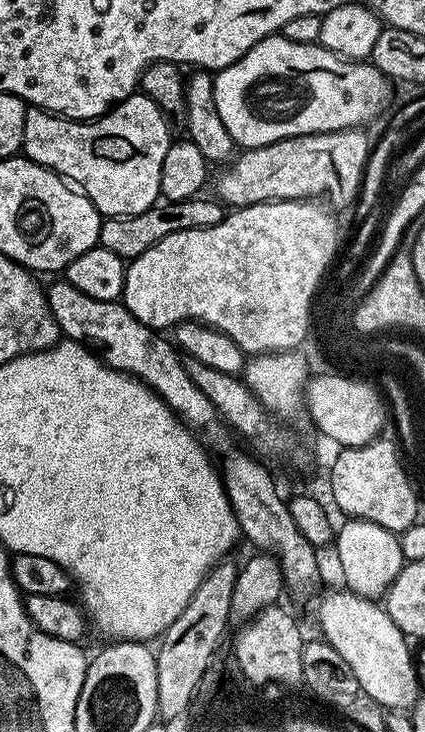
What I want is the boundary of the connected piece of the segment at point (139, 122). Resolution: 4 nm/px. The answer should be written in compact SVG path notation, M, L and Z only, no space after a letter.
M133 94L94 120L66 120L42 108L29 107L22 152L34 163L45 165L49 171L62 174L65 181L73 182L100 211L101 217L107 218L142 214L161 199L162 162L166 159L169 143L170 133L162 110L154 106L150 97Z

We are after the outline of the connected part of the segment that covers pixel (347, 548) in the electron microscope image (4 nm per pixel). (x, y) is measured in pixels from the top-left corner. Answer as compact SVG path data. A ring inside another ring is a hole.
M351 518L343 522L345 524L340 524L335 533L334 549L336 548L336 556L340 559L340 572L348 583L345 584L347 591L364 596L367 600L383 597L406 563L400 536L386 530L386 526L374 526L374 522Z

